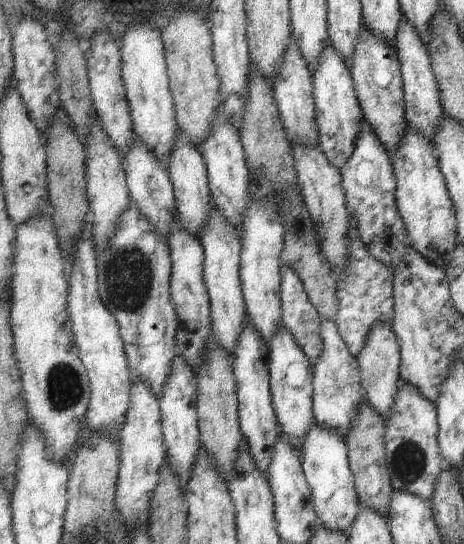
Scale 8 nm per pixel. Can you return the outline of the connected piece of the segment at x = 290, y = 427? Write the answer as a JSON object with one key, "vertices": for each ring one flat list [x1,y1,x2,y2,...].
{"vertices":[[279,324,277,334,273,336,270,346,270,386,272,388,273,406,276,408,280,433,291,440,297,450,303,451,303,442,309,430,316,424,314,414,314,365,297,344,297,338,287,330,287,326]]}

